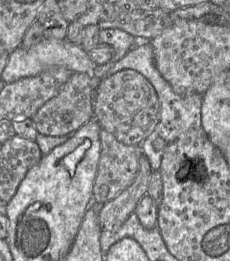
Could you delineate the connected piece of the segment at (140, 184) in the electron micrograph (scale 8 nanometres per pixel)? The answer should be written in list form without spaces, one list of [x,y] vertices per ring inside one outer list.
[[[147,157],[139,159],[136,179],[116,198],[99,205],[98,216],[103,231],[116,232],[134,212],[140,200],[146,195],[153,171]]]

